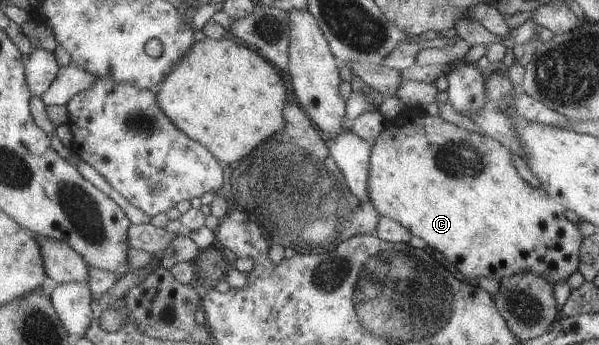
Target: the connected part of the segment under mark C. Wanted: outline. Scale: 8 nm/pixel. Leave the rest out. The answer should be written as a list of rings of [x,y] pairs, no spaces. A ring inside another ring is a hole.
[[[406,106],[395,118],[385,120],[382,131],[376,135],[375,141],[371,144],[367,182],[368,200],[371,201],[380,216],[400,223],[404,229],[410,231],[411,235],[423,239],[428,247],[442,253],[466,279],[476,279],[476,277],[482,276],[498,282],[498,279],[502,279],[502,277],[510,277],[514,273],[530,271],[530,273],[542,277],[544,281],[548,281],[553,285],[565,281],[571,273],[577,271],[580,241],[582,241],[583,237],[580,236],[576,224],[562,215],[562,211],[565,209],[552,200],[540,187],[535,188],[528,185],[512,164],[509,150],[499,141],[486,134],[471,132],[450,124],[441,119],[439,115],[436,115],[436,117],[428,116],[421,112],[417,106]]]

